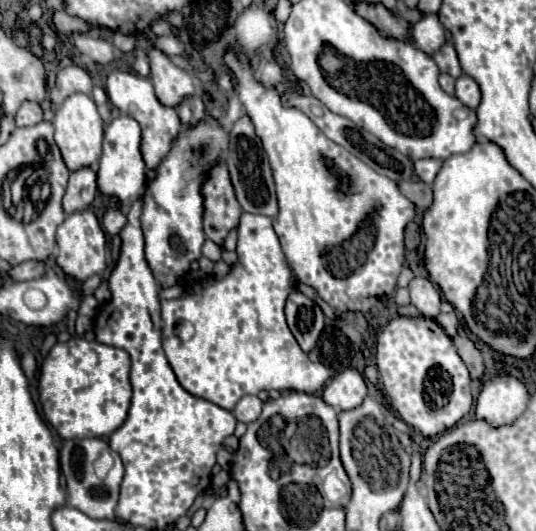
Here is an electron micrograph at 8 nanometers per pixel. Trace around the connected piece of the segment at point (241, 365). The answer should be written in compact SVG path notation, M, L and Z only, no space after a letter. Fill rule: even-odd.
M244 213L238 227L238 263L230 267L230 273L224 279L206 277L202 283L190 287L186 297L182 299L164 299L162 301L162 349L168 357L172 371L178 377L178 383L192 395L206 399L222 409L232 411L240 397L258 395L260 391L302 391L302 393L318 393L333 377L330 367L323 363L313 363L308 355L300 349L294 335L290 333L284 317L284 303L292 291L292 269L286 263L282 253L278 235L272 229L272 219L264 215ZM178 321L190 321L194 325L194 337L182 341L176 335Z

